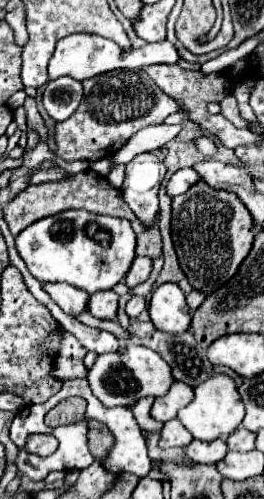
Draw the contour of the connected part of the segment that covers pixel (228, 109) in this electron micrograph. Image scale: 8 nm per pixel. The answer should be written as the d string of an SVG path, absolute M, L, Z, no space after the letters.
M228 95L220 101L222 105L222 115L236 127L248 127L248 123L238 115L238 103L237 100L232 96Z

